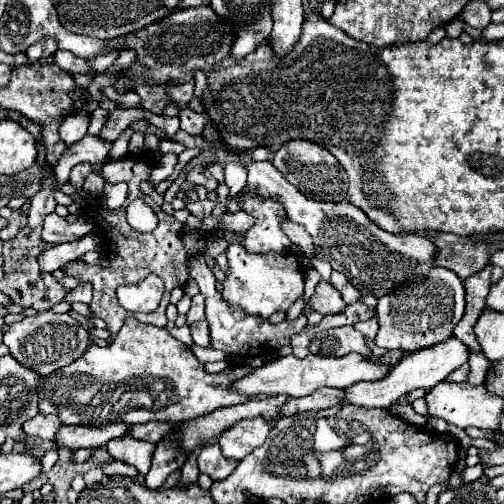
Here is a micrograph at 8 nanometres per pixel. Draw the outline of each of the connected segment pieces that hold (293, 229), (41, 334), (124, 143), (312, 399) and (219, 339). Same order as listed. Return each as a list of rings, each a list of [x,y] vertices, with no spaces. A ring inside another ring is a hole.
[[[282,217],[282,219],[280,219],[280,227],[282,227],[282,231],[290,237],[290,241],[292,241],[292,243],[296,243],[296,245],[300,245],[300,247],[302,247],[304,255],[314,257],[312,237],[304,231],[304,227],[300,227],[300,225],[292,223],[292,221],[290,221],[290,219],[286,219],[286,217]]]
[[[42,311],[18,323],[12,323],[4,333],[4,345],[10,349],[10,355],[20,365],[36,371],[38,375],[50,375],[52,371],[70,365],[86,351],[88,343],[90,335],[76,319],[72,319],[68,313],[56,315],[52,311]]]
[[[128,127],[128,129],[124,129],[122,133],[120,133],[120,137],[114,141],[114,145],[112,145],[112,149],[110,149],[110,157],[114,157],[114,159],[122,159],[126,153],[128,153],[128,141],[130,141],[130,137],[132,137],[132,129]]]
[[[322,387],[318,391],[314,391],[308,397],[300,397],[300,399],[290,399],[284,409],[282,415],[294,415],[294,413],[302,413],[302,411],[310,411],[310,409],[328,409],[328,407],[336,407],[344,403],[344,389],[332,389],[332,387]]]
[[[196,255],[190,261],[190,277],[198,283],[200,293],[206,297],[206,319],[210,325],[210,349],[220,349],[230,355],[252,355],[258,349],[272,351],[272,349],[290,345],[290,337],[304,327],[304,315],[300,315],[296,321],[282,321],[278,325],[272,325],[266,319],[260,319],[256,315],[246,315],[244,311],[240,311],[240,307],[226,303],[214,287],[214,273],[210,271],[204,255]]]

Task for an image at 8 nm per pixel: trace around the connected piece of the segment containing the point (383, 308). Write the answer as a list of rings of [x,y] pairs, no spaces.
[[[434,267],[424,277],[424,287],[419,282],[407,283],[378,299],[376,319],[380,323],[378,335],[374,343],[384,349],[404,349],[404,351],[420,351],[430,345],[436,345],[448,337],[452,337],[454,325],[462,319],[465,311],[465,288],[458,275],[452,271]]]

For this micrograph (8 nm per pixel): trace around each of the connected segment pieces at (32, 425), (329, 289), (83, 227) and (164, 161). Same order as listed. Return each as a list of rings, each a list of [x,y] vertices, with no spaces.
[[[36,415],[34,419],[28,419],[24,423],[24,433],[26,435],[38,435],[42,439],[52,441],[56,435],[56,431],[60,429],[60,419],[56,415]]]
[[[320,281],[320,285],[316,287],[316,293],[310,301],[310,307],[320,311],[322,315],[328,315],[328,313],[336,313],[336,311],[342,311],[346,307],[342,295],[338,293],[338,289],[334,289],[328,281]]]
[[[50,213],[46,215],[44,227],[42,227],[42,239],[50,243],[66,243],[66,241],[76,241],[84,237],[92,229],[94,229],[94,223],[86,215],[80,215],[76,223],[68,223],[64,217]]]
[[[164,153],[164,155],[160,155],[158,163],[156,163],[154,169],[152,169],[152,177],[150,177],[150,181],[152,181],[154,185],[158,185],[160,181],[168,179],[168,177],[172,175],[176,163],[178,163],[178,155],[174,155],[174,153]]]

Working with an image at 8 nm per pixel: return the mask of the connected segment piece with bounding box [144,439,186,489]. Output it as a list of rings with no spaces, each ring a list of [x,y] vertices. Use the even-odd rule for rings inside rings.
[[[164,439],[156,445],[154,457],[152,457],[152,467],[148,471],[148,475],[144,477],[144,485],[148,489],[158,489],[166,477],[174,471],[178,471],[186,461],[184,451],[178,449],[176,443],[172,443],[172,439]]]

